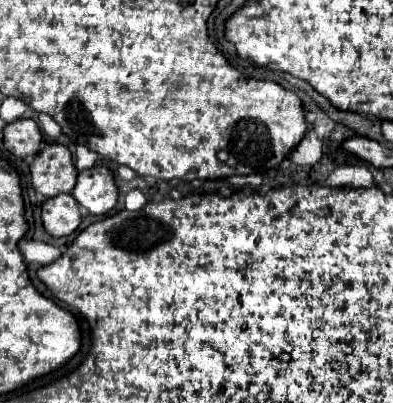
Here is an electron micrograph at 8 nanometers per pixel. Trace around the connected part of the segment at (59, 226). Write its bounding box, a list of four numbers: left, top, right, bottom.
[41,194,81,236]

